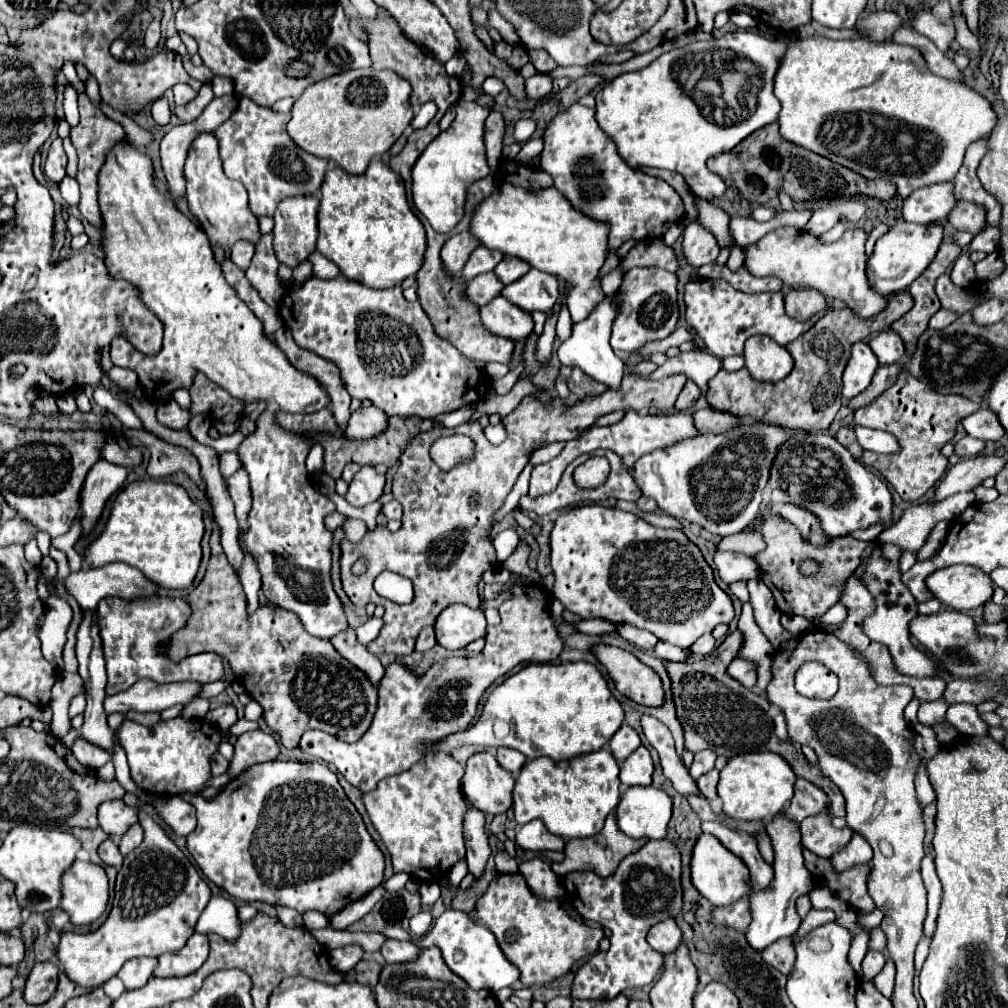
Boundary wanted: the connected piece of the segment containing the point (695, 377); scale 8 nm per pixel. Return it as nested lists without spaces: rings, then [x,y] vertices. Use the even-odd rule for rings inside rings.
[[[690,350],[690,352],[682,352],[676,358],[666,360],[662,366],[658,366],[658,370],[654,374],[650,374],[650,378],[660,380],[664,376],[672,376],[672,374],[686,374],[692,382],[696,382],[696,386],[700,388],[702,394],[708,392],[708,382],[718,374],[720,370],[720,360],[706,352],[706,350]]]

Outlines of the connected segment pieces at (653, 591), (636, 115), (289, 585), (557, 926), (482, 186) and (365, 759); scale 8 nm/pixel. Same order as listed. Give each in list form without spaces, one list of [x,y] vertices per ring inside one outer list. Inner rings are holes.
[[[582,504],[558,516],[550,534],[550,546],[552,570],[556,576],[554,596],[566,610],[580,618],[602,618],[616,626],[630,624],[680,648],[690,648],[702,634],[712,632],[716,624],[730,624],[734,618],[730,596],[714,582],[708,562],[682,530],[652,526],[646,520],[618,508]]]
[[[734,30],[720,40],[692,42],[684,48],[674,48],[656,58],[644,70],[626,72],[608,82],[608,86],[596,94],[596,120],[600,128],[616,142],[618,154],[632,168],[654,166],[674,170],[684,177],[686,184],[698,198],[712,202],[724,194],[726,184],[722,182],[722,178],[718,178],[706,168],[706,160],[722,152],[730,152],[748,134],[778,118],[780,106],[778,98],[774,96],[774,76],[786,54],[786,44],[786,38],[764,38],[754,32]],[[702,50],[732,50],[758,66],[758,102],[754,102],[752,108],[738,108],[736,120],[730,126],[718,126],[708,122],[700,114],[692,98],[682,90],[680,82],[672,72],[672,64],[678,58]],[[720,186],[724,186],[724,190]]]
[[[264,410],[256,418],[256,430],[244,438],[240,444],[240,462],[244,470],[250,474],[250,490],[252,490],[252,510],[248,512],[248,528],[240,532],[238,540],[244,552],[248,552],[260,574],[262,574],[262,592],[264,596],[284,610],[290,610],[300,616],[304,628],[318,638],[332,638],[334,634],[348,628],[344,606],[332,588],[332,538],[334,532],[324,526],[324,518],[336,510],[334,502],[324,496],[312,484],[312,478],[306,470],[306,456],[314,444],[308,434],[296,434],[282,428],[276,420],[276,410]]]
[[[520,872],[496,876],[476,902],[474,914],[492,930],[502,952],[520,968],[520,980],[528,986],[550,984],[564,976],[576,960],[586,956],[586,952],[594,954],[604,936],[602,928],[572,920],[560,902],[538,902],[538,898],[530,894]]]
[[[486,176],[482,178],[480,182],[474,182],[470,186],[470,212],[466,210],[464,212],[464,218],[458,222],[458,226],[446,234],[438,234],[432,230],[430,224],[422,222],[424,228],[426,228],[426,238],[428,238],[428,248],[426,248],[426,254],[424,254],[424,264],[420,268],[420,272],[416,274],[418,278],[418,298],[420,298],[420,304],[424,308],[424,312],[428,314],[432,326],[434,326],[434,332],[448,340],[452,346],[456,346],[466,358],[474,360],[474,362],[480,362],[480,364],[486,364],[486,362],[502,362],[502,364],[508,364],[510,356],[512,356],[512,350],[514,350],[514,342],[508,340],[508,338],[500,338],[500,336],[494,336],[490,334],[488,330],[482,330],[482,324],[478,322],[478,306],[462,300],[462,284],[458,284],[454,278],[450,278],[446,272],[442,272],[442,262],[440,262],[440,248],[442,244],[446,242],[446,238],[454,236],[456,232],[462,232],[462,230],[468,230],[468,222],[470,222],[470,214],[472,214],[472,208],[484,198],[488,196],[492,190],[494,190],[494,182],[496,178],[494,176]]]
[[[534,584],[530,586],[512,586],[512,598],[506,600],[500,606],[500,618],[502,622],[498,626],[488,626],[488,638],[486,638],[486,646],[480,654],[472,656],[472,658],[442,658],[438,662],[434,662],[424,674],[416,674],[412,670],[408,670],[406,666],[392,662],[386,666],[386,674],[378,684],[378,708],[374,714],[374,720],[370,724],[370,728],[366,730],[366,734],[354,742],[354,744],[346,744],[342,740],[338,740],[336,736],[330,736],[322,730],[308,730],[302,734],[300,738],[300,748],[314,756],[320,758],[328,764],[334,764],[336,770],[352,784],[356,786],[360,792],[368,794],[372,792],[378,782],[384,776],[392,776],[398,772],[408,770],[412,764],[420,762],[426,754],[428,748],[442,742],[446,736],[456,734],[460,730],[466,730],[472,724],[472,718],[476,716],[478,710],[478,702],[482,698],[482,694],[486,692],[486,688],[500,676],[504,676],[506,672],[510,672],[514,666],[522,664],[522,662],[534,662],[534,664],[542,664],[542,662],[552,662],[560,656],[562,652],[562,640],[556,632],[556,624],[552,622],[550,614],[548,614],[548,594],[542,588],[536,588]]]

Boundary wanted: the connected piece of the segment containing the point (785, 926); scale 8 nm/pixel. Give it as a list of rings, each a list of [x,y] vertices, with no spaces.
[[[780,812],[778,816],[774,816],[772,820],[766,822],[766,832],[768,832],[768,836],[772,840],[772,848],[774,848],[774,864],[772,864],[774,886],[770,890],[764,890],[762,894],[752,894],[752,898],[750,898],[754,922],[750,924],[750,928],[746,932],[746,940],[748,940],[750,948],[756,952],[762,952],[764,948],[774,944],[782,936],[792,936],[794,930],[798,930],[802,920],[798,920],[794,902],[798,896],[802,896],[814,888],[812,874],[804,866],[798,822],[788,818],[784,812]]]

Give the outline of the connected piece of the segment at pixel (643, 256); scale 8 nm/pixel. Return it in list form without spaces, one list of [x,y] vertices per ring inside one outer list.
[[[662,238],[642,240],[618,264],[618,268],[622,272],[628,272],[630,268],[636,268],[636,266],[658,266],[658,268],[664,268],[668,272],[676,272],[678,258],[676,258],[672,246],[664,244]]]

